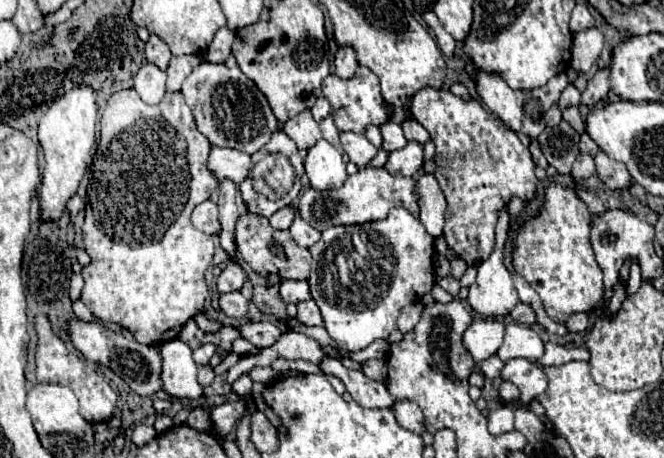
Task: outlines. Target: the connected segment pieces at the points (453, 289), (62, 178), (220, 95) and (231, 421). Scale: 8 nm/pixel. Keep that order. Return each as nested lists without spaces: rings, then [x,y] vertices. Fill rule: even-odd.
[[[447,275],[447,277],[439,277],[439,279],[437,279],[437,283],[439,283],[445,291],[449,291],[453,297],[457,297],[457,293],[459,293],[459,289],[461,289],[459,281],[457,281],[457,279],[453,279],[451,275]]]
[[[79,85],[59,97],[39,121],[39,143],[45,153],[43,185],[41,185],[41,219],[59,219],[69,197],[75,195],[81,177],[92,163],[91,151],[96,145],[97,91],[89,85]]]
[[[203,61],[185,79],[181,93],[185,95],[187,105],[193,109],[197,129],[209,139],[213,147],[231,147],[253,155],[263,145],[267,145],[271,135],[277,131],[277,119],[265,95],[239,69]]]
[[[239,399],[237,403],[223,403],[219,407],[213,407],[211,409],[211,421],[213,421],[213,433],[219,441],[223,441],[229,431],[233,429],[233,425],[237,423],[237,419],[241,415],[245,415],[247,411],[255,411],[255,405],[251,409],[245,409],[245,403],[243,399]]]

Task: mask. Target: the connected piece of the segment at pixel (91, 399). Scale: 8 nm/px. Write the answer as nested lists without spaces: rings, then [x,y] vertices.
[[[37,315],[35,317],[35,331],[37,331],[37,353],[35,353],[35,363],[37,363],[37,379],[41,383],[59,383],[67,385],[75,391],[79,403],[81,403],[81,415],[89,423],[105,423],[113,417],[113,409],[117,403],[117,393],[109,387],[109,383],[95,371],[93,365],[85,363],[81,357],[71,355],[65,347],[65,343],[53,333],[51,321],[47,315]]]

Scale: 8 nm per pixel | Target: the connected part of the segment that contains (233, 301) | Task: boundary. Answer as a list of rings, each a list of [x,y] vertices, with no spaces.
[[[239,291],[221,295],[219,305],[221,305],[221,309],[223,309],[223,313],[225,313],[227,317],[239,319],[239,317],[247,317],[247,315],[249,315],[249,301],[247,301]]]

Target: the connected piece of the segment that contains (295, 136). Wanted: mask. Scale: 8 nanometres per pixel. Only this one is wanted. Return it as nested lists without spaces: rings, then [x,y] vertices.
[[[303,111],[299,113],[297,117],[289,119],[285,125],[283,125],[283,131],[297,143],[299,149],[307,151],[311,149],[323,135],[319,131],[319,125],[317,121],[313,119],[311,111]]]

